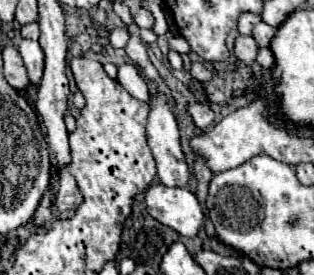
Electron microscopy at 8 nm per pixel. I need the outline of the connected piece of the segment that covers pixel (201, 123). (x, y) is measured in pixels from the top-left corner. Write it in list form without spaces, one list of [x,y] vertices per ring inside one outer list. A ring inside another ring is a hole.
[[[200,102],[188,104],[188,114],[196,122],[196,126],[202,128],[202,130],[210,128],[214,124],[214,120],[216,120],[216,114],[212,112],[212,108],[208,104],[200,104]]]

